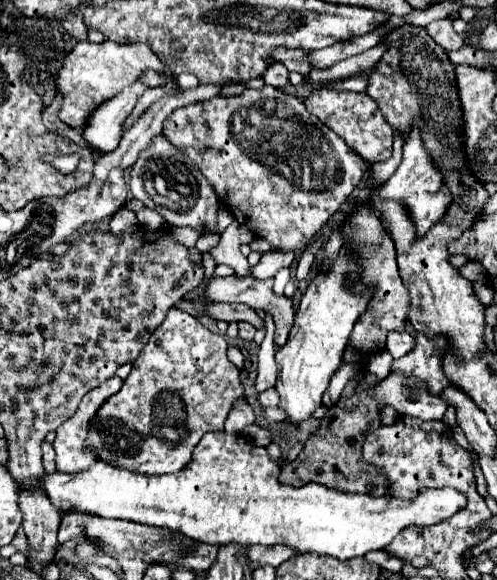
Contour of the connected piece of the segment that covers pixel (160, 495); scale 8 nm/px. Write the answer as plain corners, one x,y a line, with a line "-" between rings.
210,431
202,437
202,441
194,449
192,461
186,469
170,475
146,477
144,473
130,473
128,469
118,469
116,465
98,461
94,467
82,473
52,473
44,475
42,487
46,489
48,497
56,505
56,509
70,511
88,511
98,517
112,517
112,519
128,519
144,525
166,527
172,531
180,531
186,537
208,543
208,545
286,545
296,553
318,553
318,555
332,555
340,561
364,555
372,549
384,549
404,527
420,525
428,527
434,525
462,507
466,507
466,497
456,489
424,489
412,501
394,499
394,497
370,497
370,495
350,495
338,489
326,489
326,485
310,483
304,487
282,485
278,481
280,467
268,457
264,447
254,445
242,433
224,433
224,431

